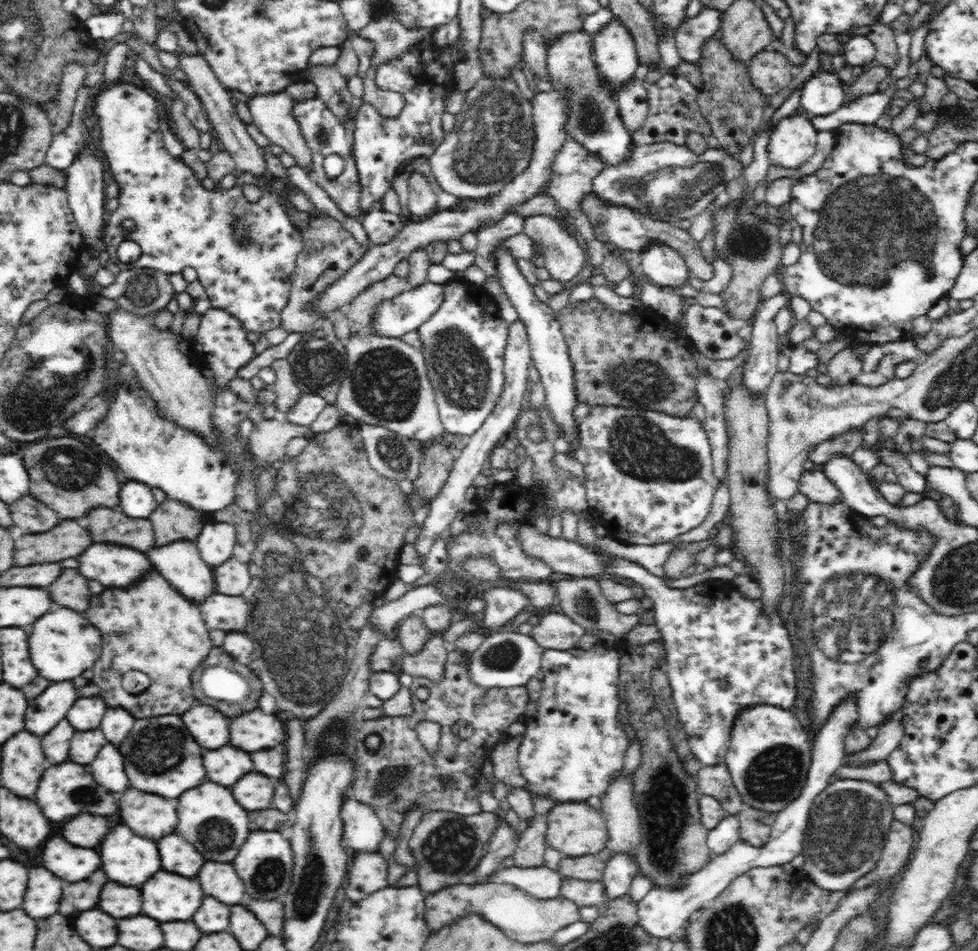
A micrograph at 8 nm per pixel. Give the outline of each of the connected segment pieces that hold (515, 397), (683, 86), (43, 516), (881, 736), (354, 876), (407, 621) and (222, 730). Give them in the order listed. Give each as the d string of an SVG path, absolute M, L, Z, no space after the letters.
M518 318L513 323L508 325L508 338L505 346L505 361L503 364L504 384L503 389L492 412L487 416L487 419L482 424L481 428L476 430L466 439L466 446L458 453L456 462L449 472L449 477L445 485L440 489L440 492L430 501L430 509L428 516L424 521L424 530L420 532L418 542L414 541L414 547L421 556L422 561L419 563L425 567L425 560L428 556L429 550L433 545L433 538L436 533L444 532L448 529L452 519L462 511L466 499L466 492L472 486L474 478L478 476L484 466L484 462L489 459L489 454L493 448L496 448L498 441L504 437L509 431L513 430L516 418L524 410L524 404L529 394L530 382L528 381L528 374L530 374L530 365L533 364L531 357L530 343L528 342L528 333L526 327L522 323L522 319Z
M670 72L652 83L646 93L649 113L642 128L631 134L634 143L640 145L667 141L684 145L690 132L697 132L702 136L712 133L710 123L699 105L699 91L687 77Z
M30 494L21 496L10 505L14 526L19 526L24 534L31 535L36 532L48 532L52 524L58 524L60 518L52 512L46 504L36 500Z
M892 719L880 726L877 736L861 751L850 756L850 765L860 767L872 765L876 762L887 761L889 754L900 744L903 737L903 724L901 720Z
M355 852L346 876L345 898L360 903L374 891L388 887L387 861L379 852Z
M417 612L408 615L398 626L397 640L408 656L418 655L432 636L434 636L433 633L425 626L425 622Z
M194 706L181 714L188 731L202 748L222 748L228 744L228 718L212 706Z

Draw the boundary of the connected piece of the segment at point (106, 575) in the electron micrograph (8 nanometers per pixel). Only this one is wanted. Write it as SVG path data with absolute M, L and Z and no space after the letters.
M92 544L92 548L88 548L88 552L84 552L78 560L80 572L86 578L118 588L128 588L152 570L148 556L142 552L110 544Z

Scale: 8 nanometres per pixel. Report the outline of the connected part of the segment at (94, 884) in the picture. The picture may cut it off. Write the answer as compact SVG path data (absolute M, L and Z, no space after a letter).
M100 870L100 872L94 872L88 880L84 882L74 882L74 884L66 884L64 886L64 894L62 894L62 900L60 900L60 912L64 916L70 916L70 914L78 914L78 912L84 912L84 910L92 910L98 906L98 896L100 896L100 890L102 886L108 882L106 874Z

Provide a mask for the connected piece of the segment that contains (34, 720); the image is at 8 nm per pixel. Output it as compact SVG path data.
M72 681L64 684L50 684L42 696L30 700L30 708L26 714L26 730L34 736L44 736L50 732L72 708L73 702L78 699L79 692Z

